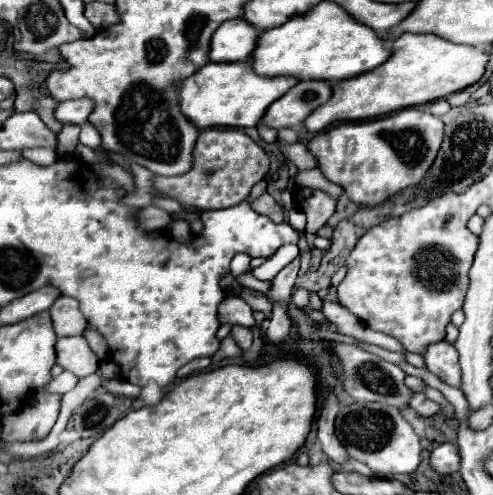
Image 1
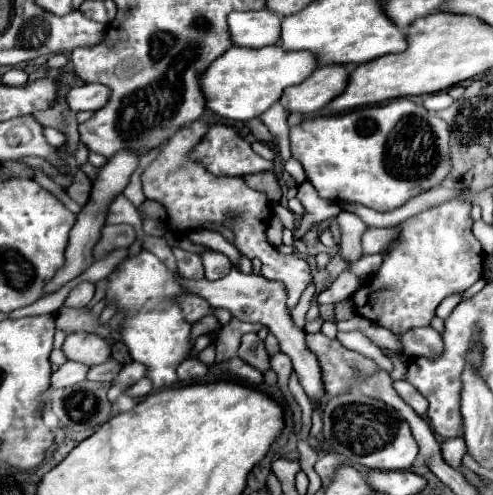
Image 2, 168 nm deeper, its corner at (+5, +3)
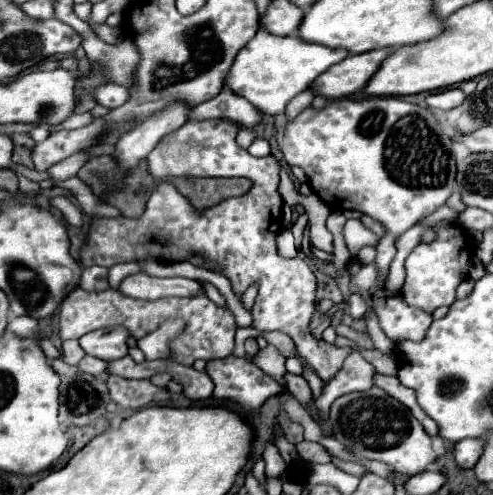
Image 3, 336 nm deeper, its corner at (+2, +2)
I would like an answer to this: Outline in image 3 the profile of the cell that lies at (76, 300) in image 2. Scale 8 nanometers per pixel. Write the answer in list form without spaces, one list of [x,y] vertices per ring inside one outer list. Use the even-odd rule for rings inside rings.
[[[102,266],[84,268],[78,286],[86,292],[104,292],[104,290],[108,290],[106,276],[108,276],[108,268],[102,268]]]

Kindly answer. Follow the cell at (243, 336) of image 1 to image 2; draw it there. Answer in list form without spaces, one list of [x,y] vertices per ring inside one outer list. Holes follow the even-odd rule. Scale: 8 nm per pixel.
[[[247,333],[241,339],[241,347],[239,347],[239,357],[243,361],[247,361],[249,365],[253,365],[255,369],[259,369],[261,373],[269,371],[269,355],[263,351],[263,341],[257,337],[257,333]]]

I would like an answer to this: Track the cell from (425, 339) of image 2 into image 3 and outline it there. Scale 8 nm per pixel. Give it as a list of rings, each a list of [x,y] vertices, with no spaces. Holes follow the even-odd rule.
[[[388,290],[376,292],[374,294],[374,312],[378,316],[380,328],[394,342],[424,340],[424,336],[432,324],[432,316],[418,308],[408,306],[402,300],[400,292],[388,292]]]

